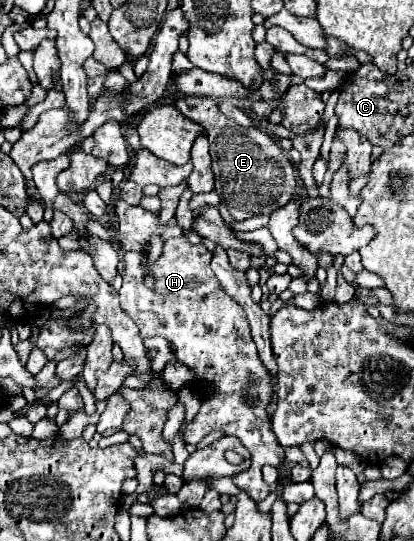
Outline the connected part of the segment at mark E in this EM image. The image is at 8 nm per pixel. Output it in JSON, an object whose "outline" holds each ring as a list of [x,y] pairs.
{"outline":[[[178,96],[172,100],[172,106],[208,130],[212,170],[216,178],[214,192],[222,198],[222,204],[226,204],[234,220],[242,222],[258,214],[270,214],[294,198],[298,188],[296,166],[288,160],[286,150],[282,150],[272,136],[258,128],[242,128],[234,120],[226,118],[220,112],[218,98]]]}

